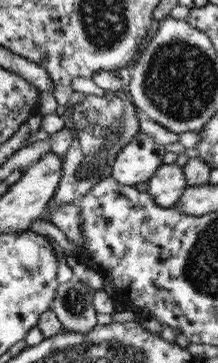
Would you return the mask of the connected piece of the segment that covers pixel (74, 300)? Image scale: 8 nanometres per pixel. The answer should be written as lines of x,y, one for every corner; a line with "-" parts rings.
72,279
60,286
52,311
67,332
87,334
98,325
95,292
82,280

